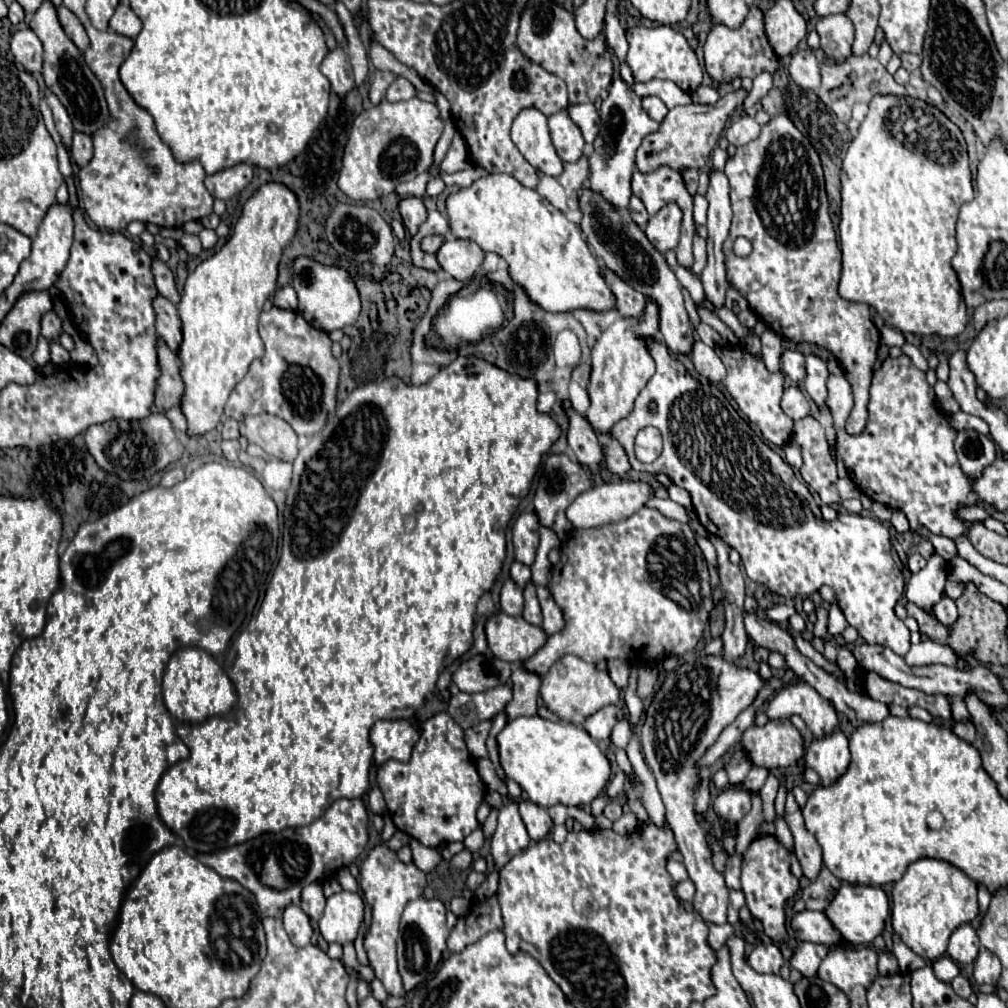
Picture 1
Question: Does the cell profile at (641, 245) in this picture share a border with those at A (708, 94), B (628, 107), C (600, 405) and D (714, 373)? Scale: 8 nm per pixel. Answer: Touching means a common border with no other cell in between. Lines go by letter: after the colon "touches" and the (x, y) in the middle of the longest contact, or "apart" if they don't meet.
A: apart
B: touches (606, 200)
C: touches (658, 313)
D: touches (692, 346)

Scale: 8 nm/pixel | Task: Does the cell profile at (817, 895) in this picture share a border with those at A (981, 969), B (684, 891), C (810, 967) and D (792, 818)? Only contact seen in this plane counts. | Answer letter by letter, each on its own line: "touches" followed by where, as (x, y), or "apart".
A: apart
B: apart
C: apart
D: touches (817, 874)

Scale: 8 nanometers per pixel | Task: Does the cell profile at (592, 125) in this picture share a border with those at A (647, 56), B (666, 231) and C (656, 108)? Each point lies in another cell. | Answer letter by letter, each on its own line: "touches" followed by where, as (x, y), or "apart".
A: apart
B: apart
C: apart

